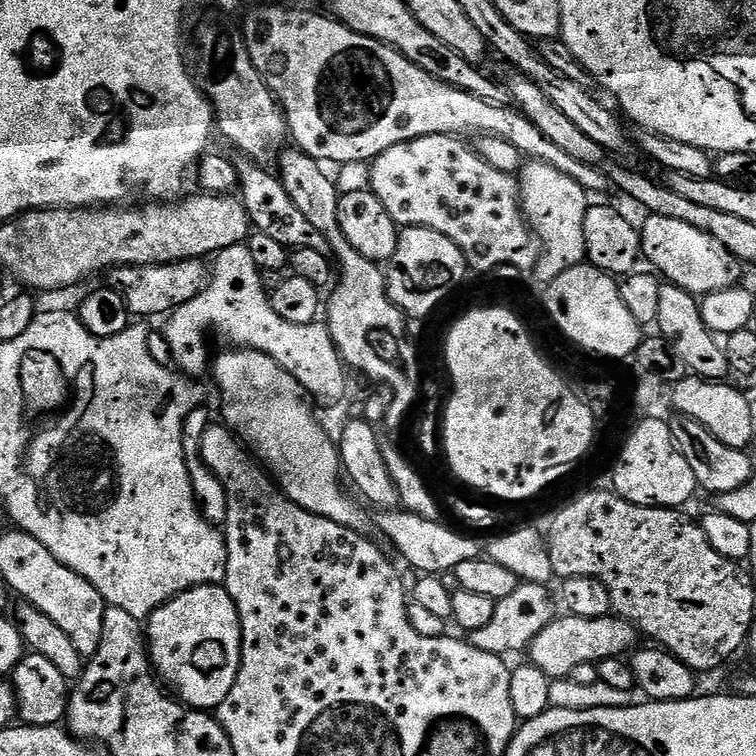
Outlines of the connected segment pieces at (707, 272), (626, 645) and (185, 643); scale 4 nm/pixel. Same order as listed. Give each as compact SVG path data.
M649 215L647 219L648 221L642 224L640 228L640 250L643 259L645 261L649 260L653 264L651 267L667 283L691 292L697 298L703 298L712 292L733 287L739 281L736 279L740 276L741 265L726 250L726 246L722 246L722 242L718 242L718 238L710 238L710 234L698 230L698 226L690 226L690 222L678 222L678 218L662 218L661 216Z
M560 614L550 622L550 626L546 626L546 630L542 630L542 634L532 640L530 663L541 668L548 676L566 678L570 670L574 670L574 666L582 666L582 662L597 665L611 656L623 657L631 653L637 647L636 639L636 627L615 614L602 618L578 618Z
M203 584L191 588L170 598L161 608L154 610L146 621L146 643L155 671L162 680L164 675L163 683L172 684L171 691L189 708L219 709L226 694L230 694L230 686L234 686L234 678L238 678L242 646L240 615L230 594L221 585Z

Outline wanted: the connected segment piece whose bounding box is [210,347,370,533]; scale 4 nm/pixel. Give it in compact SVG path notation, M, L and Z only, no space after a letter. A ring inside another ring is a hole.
M238 347L228 351L232 352L222 353L217 360L215 357L210 368L224 399L223 419L227 427L251 449L257 461L267 465L280 491L302 506L302 510L338 522L355 532L367 533L370 516L368 520L367 514L340 485L342 465L337 441L333 437L331 440L312 417L300 384L266 354Z

